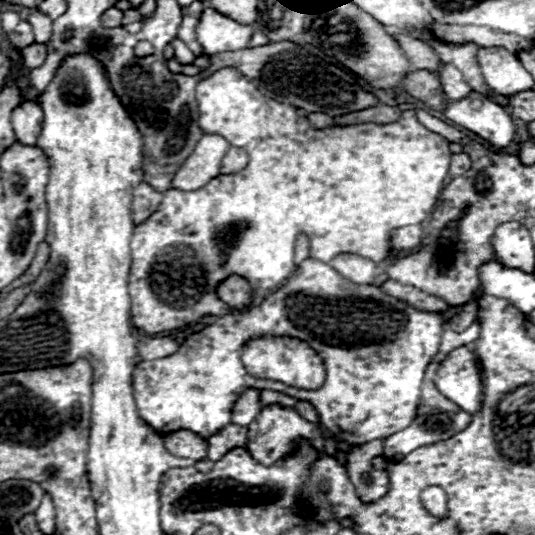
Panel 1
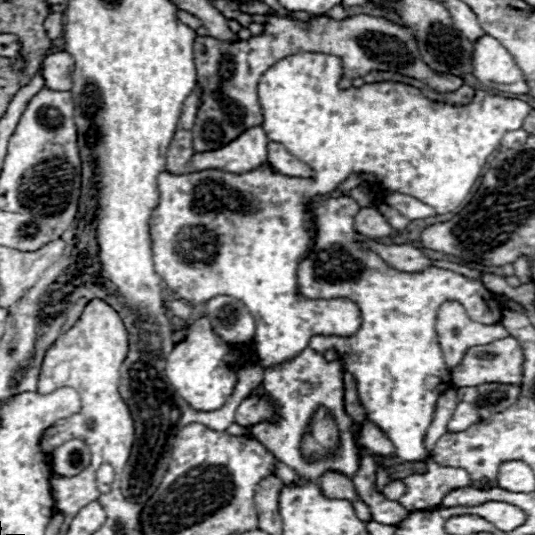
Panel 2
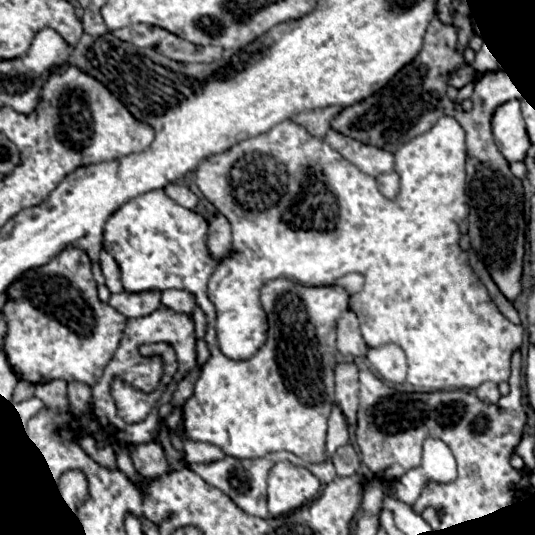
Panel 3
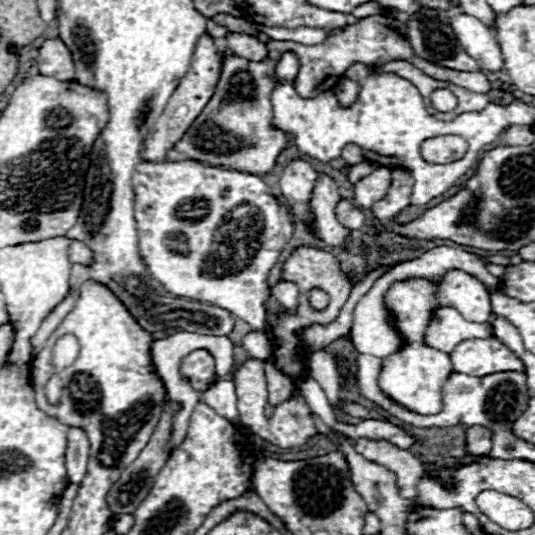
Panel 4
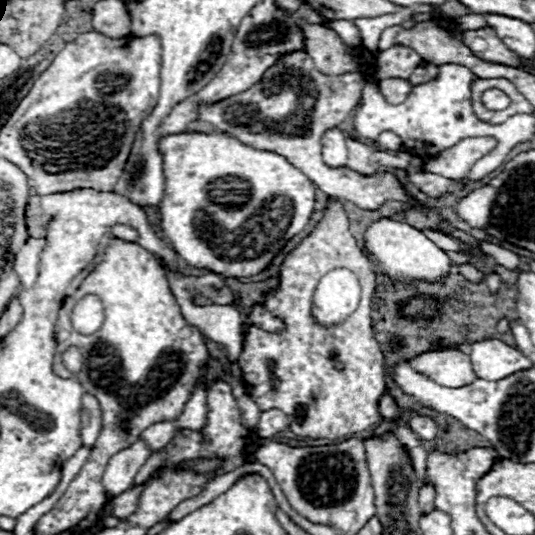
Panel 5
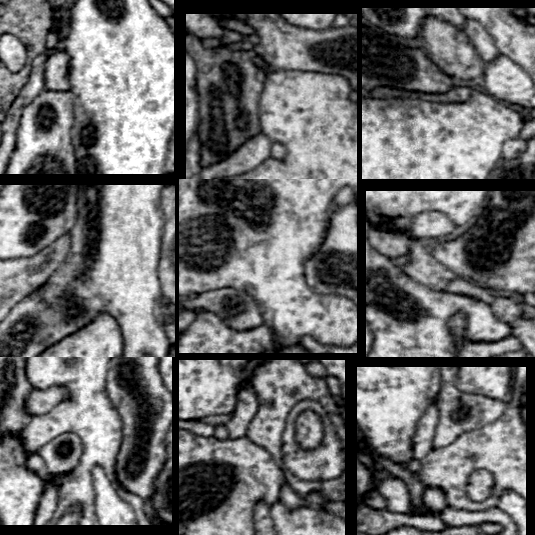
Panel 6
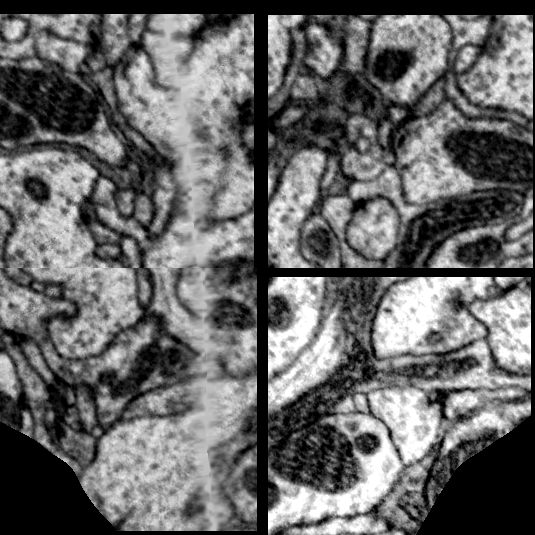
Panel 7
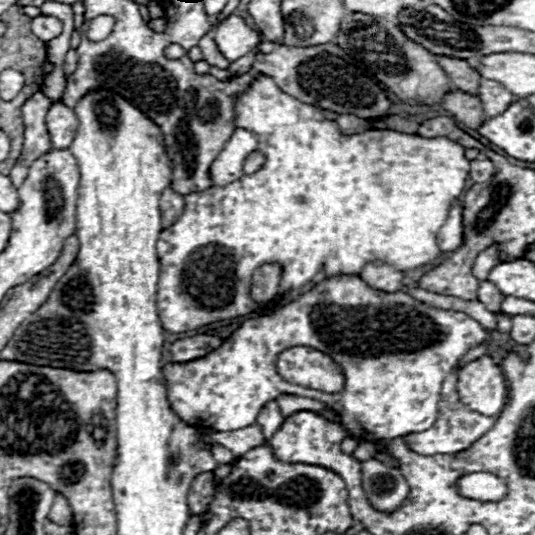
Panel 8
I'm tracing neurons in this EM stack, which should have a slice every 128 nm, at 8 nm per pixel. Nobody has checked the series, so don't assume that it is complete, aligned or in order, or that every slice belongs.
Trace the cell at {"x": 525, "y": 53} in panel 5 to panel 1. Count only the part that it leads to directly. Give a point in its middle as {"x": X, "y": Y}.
{"x": 478, "y": 113}

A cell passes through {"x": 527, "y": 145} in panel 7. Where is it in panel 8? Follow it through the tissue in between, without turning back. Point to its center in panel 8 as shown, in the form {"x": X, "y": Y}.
{"x": 289, "y": 506}

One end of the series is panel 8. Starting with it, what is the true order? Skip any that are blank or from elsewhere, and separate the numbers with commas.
8, 1, 3, 6, 2, 7, 4, 5

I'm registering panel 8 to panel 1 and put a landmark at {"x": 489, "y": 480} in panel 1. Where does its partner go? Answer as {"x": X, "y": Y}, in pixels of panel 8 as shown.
{"x": 510, "y": 484}

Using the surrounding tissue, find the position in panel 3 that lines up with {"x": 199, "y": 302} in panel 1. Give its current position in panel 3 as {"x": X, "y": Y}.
{"x": 246, "y": 218}

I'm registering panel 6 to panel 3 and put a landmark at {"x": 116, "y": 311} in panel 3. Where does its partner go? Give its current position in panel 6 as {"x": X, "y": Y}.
{"x": 245, "y": 436}

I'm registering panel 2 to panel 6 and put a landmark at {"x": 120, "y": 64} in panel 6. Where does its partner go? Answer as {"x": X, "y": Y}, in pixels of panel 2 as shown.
{"x": 125, "y": 69}

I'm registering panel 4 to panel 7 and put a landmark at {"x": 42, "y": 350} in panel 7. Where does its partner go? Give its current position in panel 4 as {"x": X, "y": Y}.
{"x": 304, "y": 41}

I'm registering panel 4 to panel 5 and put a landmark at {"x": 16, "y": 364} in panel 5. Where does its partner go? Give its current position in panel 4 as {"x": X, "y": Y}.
{"x": 0, "y": 408}

